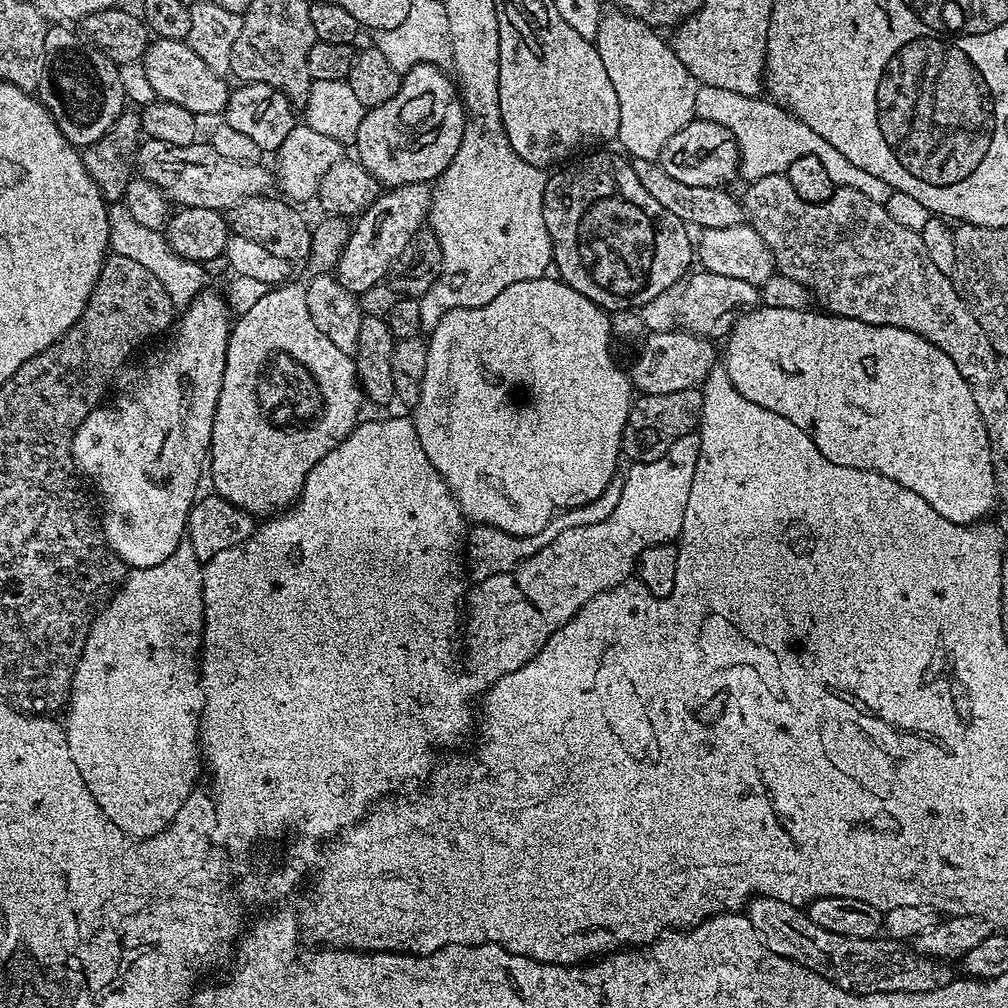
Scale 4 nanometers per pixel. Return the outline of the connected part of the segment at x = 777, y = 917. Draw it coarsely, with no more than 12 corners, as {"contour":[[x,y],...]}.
{"contour":[[769,896],[746,905],[774,954],[862,988],[858,938],[830,934],[807,911]]}

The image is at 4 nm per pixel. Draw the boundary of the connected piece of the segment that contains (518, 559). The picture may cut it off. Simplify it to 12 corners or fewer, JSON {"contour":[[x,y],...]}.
{"contour":[[617,474],[586,506],[557,512],[538,534],[469,527],[462,549],[476,582],[514,570],[562,530],[606,522],[618,506]]}

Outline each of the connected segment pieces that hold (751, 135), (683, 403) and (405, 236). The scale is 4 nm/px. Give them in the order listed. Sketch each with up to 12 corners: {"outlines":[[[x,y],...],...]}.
{"outlines":[[[697,87],[699,119],[731,130],[751,182],[813,156],[837,188],[893,190],[771,99]],[[700,388],[640,396],[622,452],[641,464],[697,431]],[[431,183],[381,191],[355,217],[334,269],[357,294],[413,247]]]}

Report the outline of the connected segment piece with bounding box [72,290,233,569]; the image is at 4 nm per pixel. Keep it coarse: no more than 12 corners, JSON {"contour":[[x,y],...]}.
{"contour":[[204,290],[72,439],[129,569],[185,539],[233,321]]}

